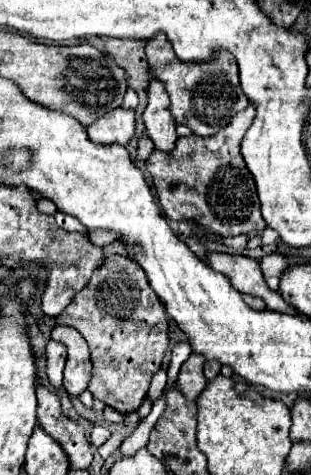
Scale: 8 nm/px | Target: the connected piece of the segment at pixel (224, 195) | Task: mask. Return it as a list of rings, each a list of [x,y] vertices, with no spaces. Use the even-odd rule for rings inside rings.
[[[248,104],[214,136],[202,138],[190,134],[178,138],[172,152],[154,150],[150,154],[146,160],[146,170],[154,180],[166,218],[194,220],[202,228],[208,228],[220,236],[250,236],[266,228],[258,206],[256,184],[240,156],[240,142],[254,116],[256,108],[254,104]]]

